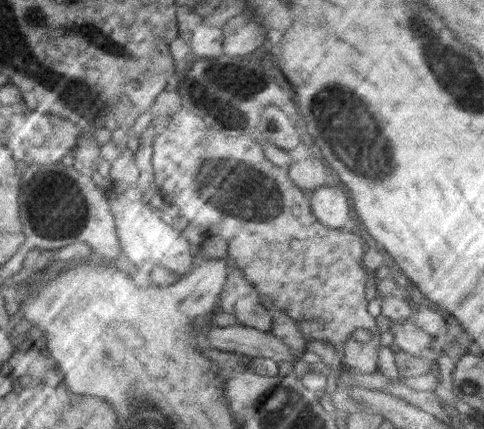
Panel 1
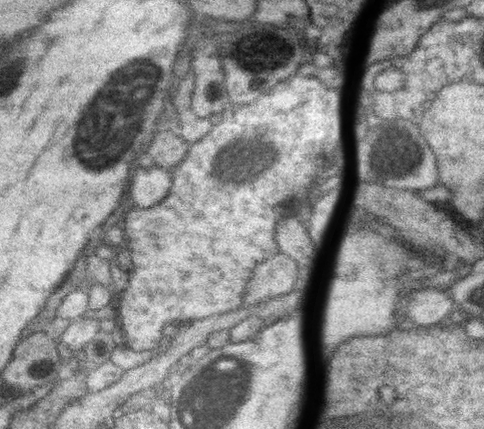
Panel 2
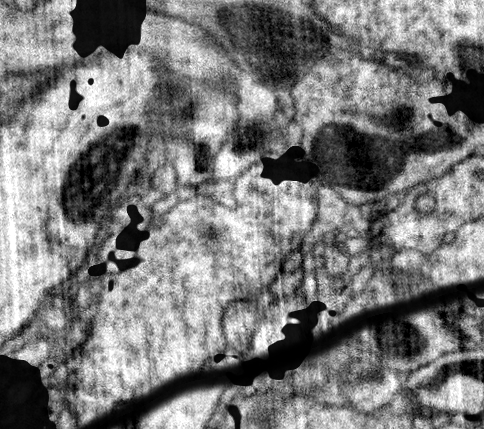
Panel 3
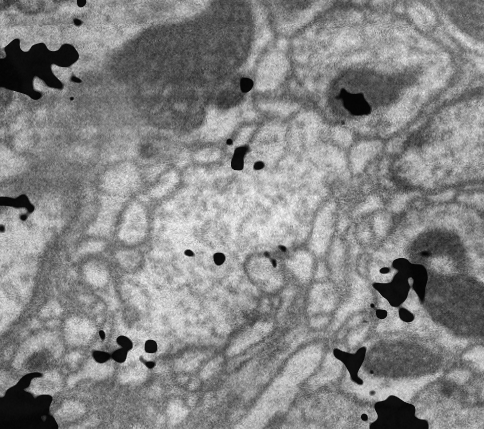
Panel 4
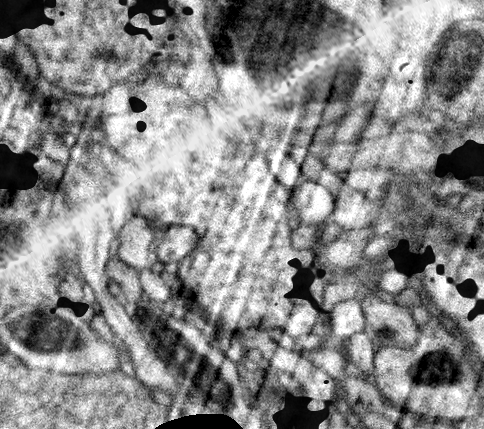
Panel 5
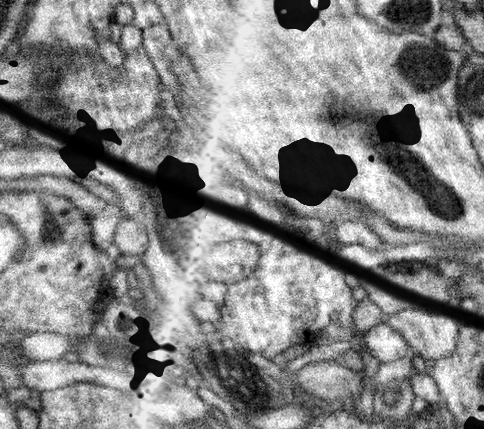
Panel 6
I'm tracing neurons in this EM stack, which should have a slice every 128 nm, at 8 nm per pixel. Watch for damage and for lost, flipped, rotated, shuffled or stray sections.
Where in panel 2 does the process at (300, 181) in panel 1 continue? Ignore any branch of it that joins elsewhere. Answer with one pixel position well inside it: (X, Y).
(168, 151)

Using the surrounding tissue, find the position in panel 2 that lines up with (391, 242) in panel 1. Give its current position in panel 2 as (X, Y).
(94, 220)

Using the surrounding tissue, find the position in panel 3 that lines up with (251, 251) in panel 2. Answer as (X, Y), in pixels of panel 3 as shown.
(200, 330)

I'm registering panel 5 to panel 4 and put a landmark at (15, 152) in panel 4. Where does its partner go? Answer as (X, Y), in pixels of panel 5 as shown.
(427, 132)

